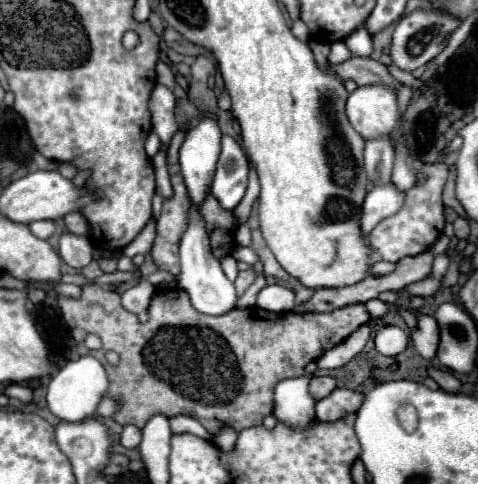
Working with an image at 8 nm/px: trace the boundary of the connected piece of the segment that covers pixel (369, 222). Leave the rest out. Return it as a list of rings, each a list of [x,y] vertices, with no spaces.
[[[392,183],[382,185],[382,187],[372,187],[370,193],[364,199],[362,205],[362,215],[360,215],[360,231],[364,237],[380,223],[382,219],[394,215],[404,203],[404,193],[398,191]]]

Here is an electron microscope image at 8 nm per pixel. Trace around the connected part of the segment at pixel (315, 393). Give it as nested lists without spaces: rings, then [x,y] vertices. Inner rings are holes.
[[[312,377],[310,381],[310,393],[316,401],[328,397],[336,389],[336,381],[332,377]]]

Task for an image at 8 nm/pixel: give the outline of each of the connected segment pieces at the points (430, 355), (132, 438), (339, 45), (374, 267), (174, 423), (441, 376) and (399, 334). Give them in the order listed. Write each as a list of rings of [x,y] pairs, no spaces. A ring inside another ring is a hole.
[[[418,313],[416,319],[418,319],[418,325],[412,331],[410,341],[412,341],[418,355],[422,355],[424,359],[434,359],[436,349],[438,349],[438,341],[440,341],[438,323],[434,317],[424,315],[424,313]]]
[[[126,425],[124,431],[122,431],[122,435],[120,435],[120,443],[124,447],[128,447],[128,449],[138,447],[140,439],[142,439],[142,431],[138,427],[134,427],[134,425]]]
[[[336,41],[336,43],[330,43],[330,63],[342,63],[344,61],[344,41]]]
[[[374,261],[374,263],[370,265],[368,273],[374,273],[374,275],[378,277],[378,275],[388,275],[388,273],[392,273],[394,269],[396,269],[396,265],[394,265],[394,263],[386,263],[386,261]]]
[[[176,415],[170,419],[170,429],[172,433],[180,435],[180,433],[190,433],[202,439],[212,439],[212,435],[194,419],[194,417],[186,417],[186,415]]]
[[[430,369],[430,377],[446,391],[446,393],[460,393],[462,383],[448,371],[440,371],[440,369]]]
[[[388,325],[376,333],[376,349],[382,355],[394,357],[394,355],[402,353],[406,347],[408,347],[408,335],[400,327]]]

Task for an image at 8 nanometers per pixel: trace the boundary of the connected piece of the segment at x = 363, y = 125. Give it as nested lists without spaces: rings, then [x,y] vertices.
[[[366,85],[358,87],[346,103],[346,113],[352,123],[352,127],[368,141],[368,139],[378,139],[378,137],[388,137],[392,143],[392,133],[400,129],[400,109],[398,109],[398,93],[394,87],[388,85]]]

